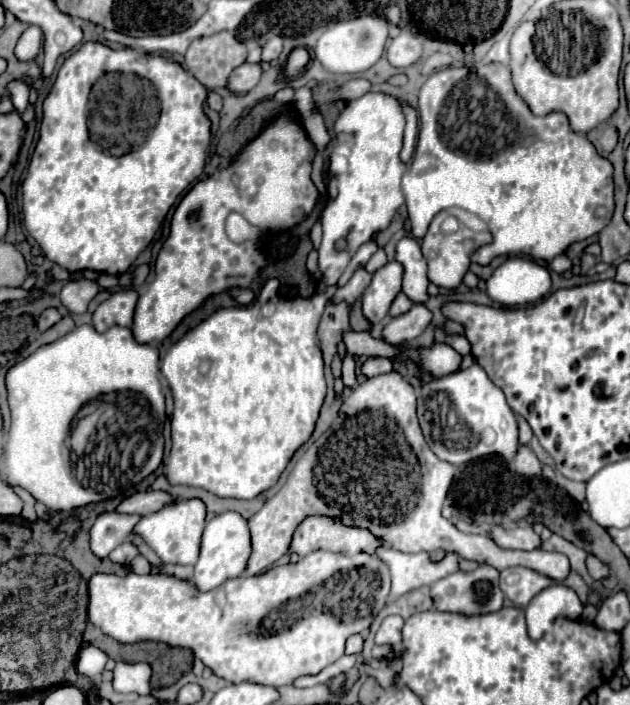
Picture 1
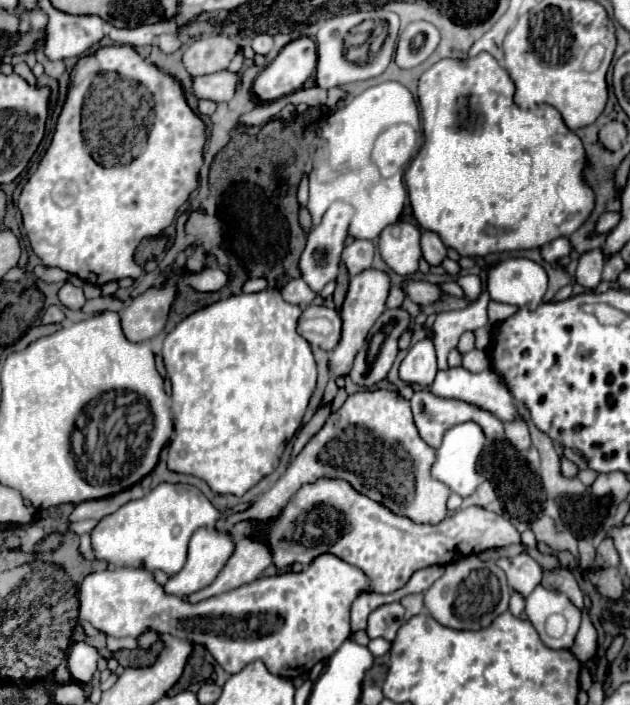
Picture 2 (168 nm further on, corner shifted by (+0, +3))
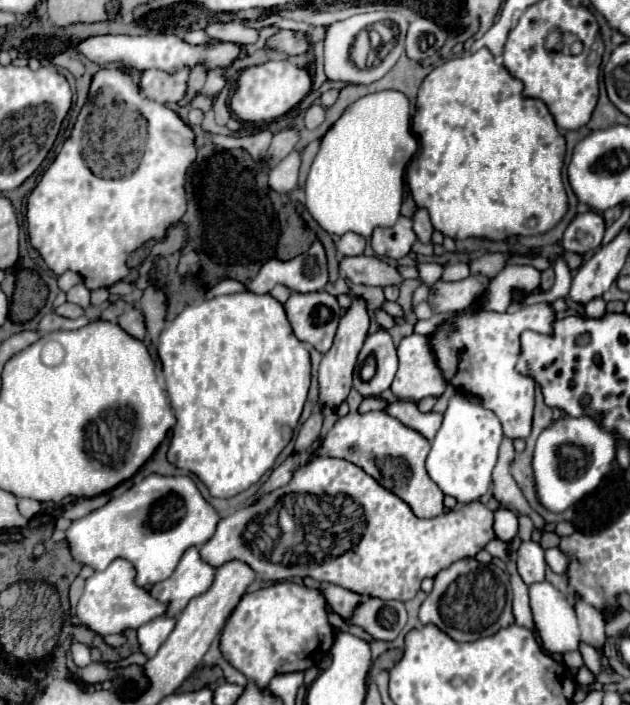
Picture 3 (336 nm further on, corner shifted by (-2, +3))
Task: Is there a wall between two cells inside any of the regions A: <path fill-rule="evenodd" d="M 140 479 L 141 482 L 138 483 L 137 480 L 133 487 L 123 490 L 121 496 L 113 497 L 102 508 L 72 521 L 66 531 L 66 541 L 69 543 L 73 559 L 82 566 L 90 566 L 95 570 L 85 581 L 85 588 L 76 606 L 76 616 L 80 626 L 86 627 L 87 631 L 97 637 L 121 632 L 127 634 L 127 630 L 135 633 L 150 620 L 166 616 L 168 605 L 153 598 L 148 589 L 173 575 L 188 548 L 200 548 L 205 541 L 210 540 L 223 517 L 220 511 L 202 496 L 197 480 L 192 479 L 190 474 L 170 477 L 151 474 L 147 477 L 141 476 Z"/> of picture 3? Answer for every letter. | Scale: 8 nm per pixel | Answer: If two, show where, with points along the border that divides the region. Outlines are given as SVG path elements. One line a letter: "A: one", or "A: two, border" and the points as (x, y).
A: two, border (95, 571), (103, 569), (114, 559), (126, 559), (135, 570), (135, 582), (147, 589)

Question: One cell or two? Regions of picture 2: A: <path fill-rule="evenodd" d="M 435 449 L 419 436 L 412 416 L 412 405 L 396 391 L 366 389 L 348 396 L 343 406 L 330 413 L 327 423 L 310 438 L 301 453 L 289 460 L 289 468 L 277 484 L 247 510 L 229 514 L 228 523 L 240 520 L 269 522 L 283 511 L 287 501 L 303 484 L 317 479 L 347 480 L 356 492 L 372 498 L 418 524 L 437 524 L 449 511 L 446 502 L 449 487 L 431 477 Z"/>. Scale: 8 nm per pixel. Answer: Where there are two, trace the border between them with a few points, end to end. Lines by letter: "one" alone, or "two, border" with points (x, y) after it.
A: one

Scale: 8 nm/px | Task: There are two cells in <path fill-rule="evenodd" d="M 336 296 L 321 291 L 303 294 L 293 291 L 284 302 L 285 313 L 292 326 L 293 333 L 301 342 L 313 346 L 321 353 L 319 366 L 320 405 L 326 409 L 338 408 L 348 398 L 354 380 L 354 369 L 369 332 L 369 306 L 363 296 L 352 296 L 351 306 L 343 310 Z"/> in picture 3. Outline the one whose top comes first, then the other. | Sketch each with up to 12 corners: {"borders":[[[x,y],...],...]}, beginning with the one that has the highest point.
{"borders":[[[293,291],[293,333],[325,355],[343,309],[336,296]],[[352,296],[318,368],[320,405],[348,398],[369,332],[367,300]]]}

